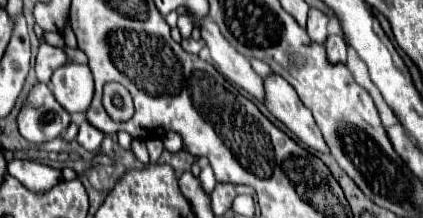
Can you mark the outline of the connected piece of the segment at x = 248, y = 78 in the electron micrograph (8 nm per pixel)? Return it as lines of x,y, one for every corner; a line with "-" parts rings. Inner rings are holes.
205,18
201,22
201,38
207,42
211,50
211,58
217,64
219,72
233,84
239,84
245,92
255,96
259,102
265,102
265,88
263,88
263,78
251,68
249,60
239,54
231,44
221,36
219,26

